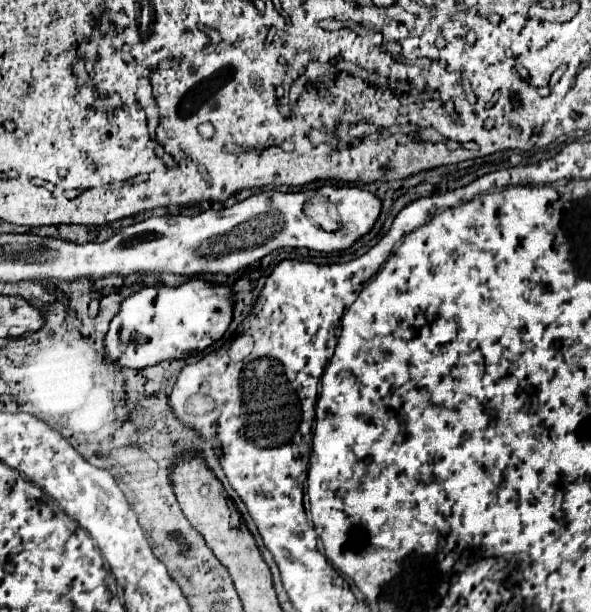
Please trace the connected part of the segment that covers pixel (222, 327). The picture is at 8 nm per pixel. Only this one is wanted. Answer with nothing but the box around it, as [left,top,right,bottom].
[104,280,232,370]

